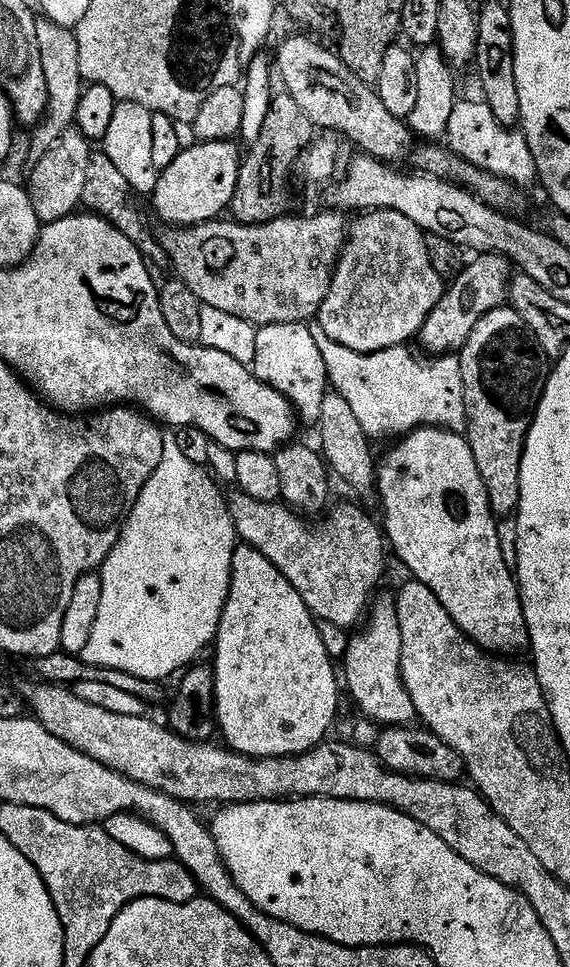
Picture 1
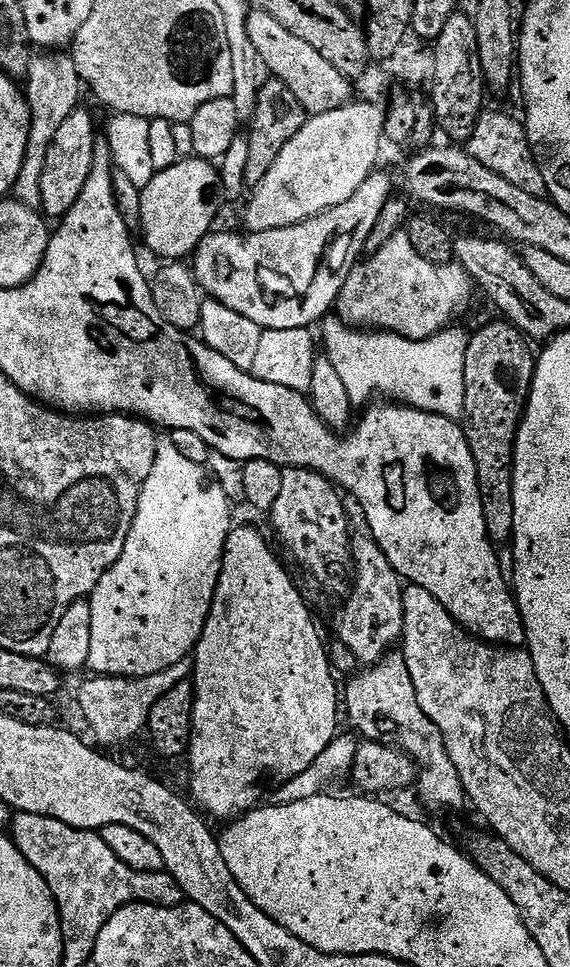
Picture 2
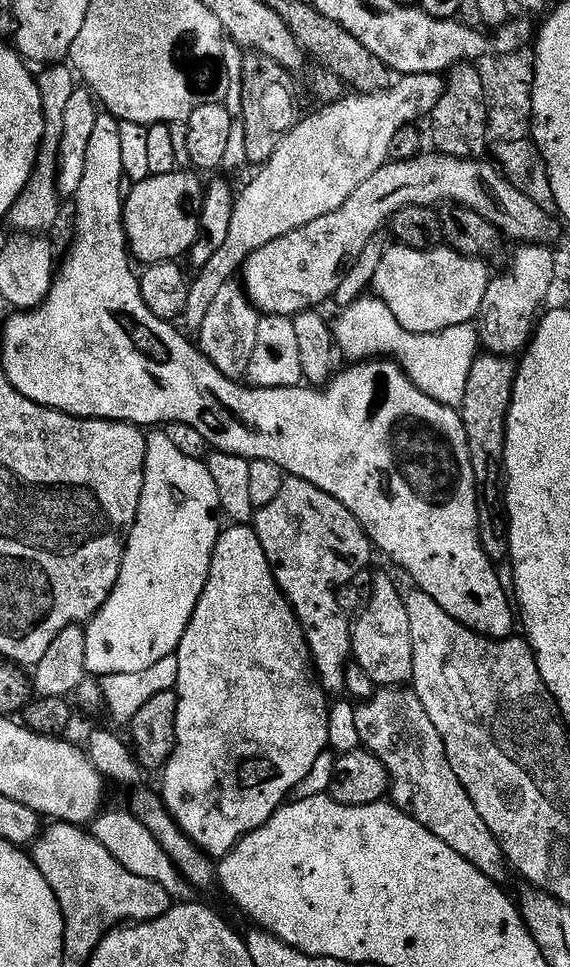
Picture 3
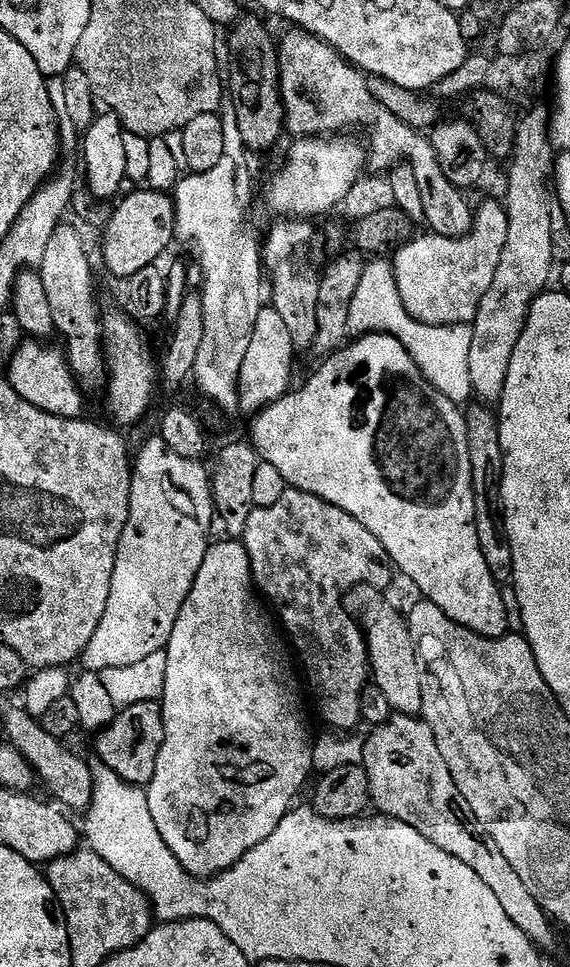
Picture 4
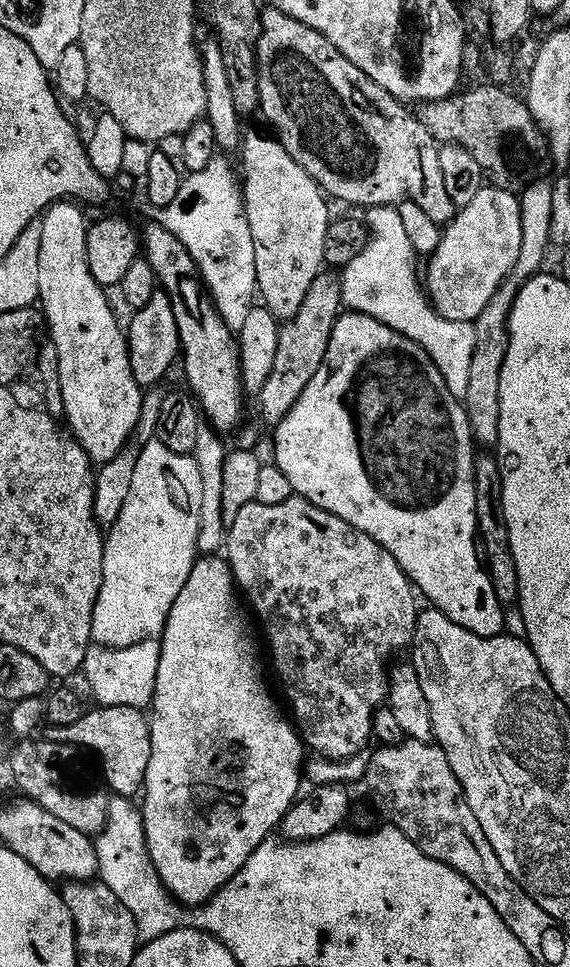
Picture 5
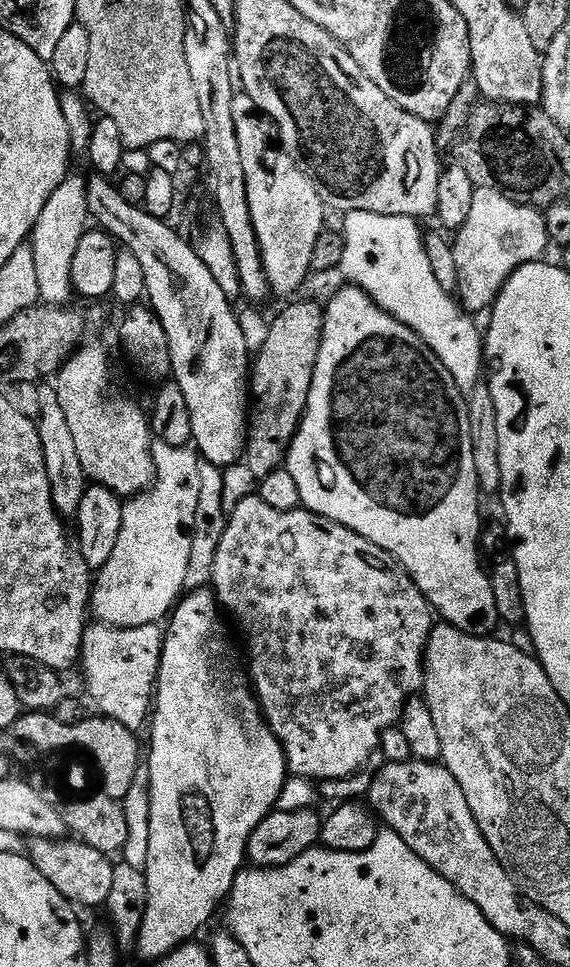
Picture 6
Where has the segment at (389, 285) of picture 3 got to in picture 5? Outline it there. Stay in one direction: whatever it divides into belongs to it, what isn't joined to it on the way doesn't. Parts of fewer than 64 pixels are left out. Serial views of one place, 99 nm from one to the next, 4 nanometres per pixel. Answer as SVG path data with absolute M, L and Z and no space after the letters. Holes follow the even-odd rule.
M482 187L475 195L474 202L459 209L456 219L443 229L441 244L427 261L429 264L426 291L429 300L436 307L436 312L450 322L470 324L476 321L482 314L482 310L490 306L490 298L498 294L505 280L512 275L520 251L522 251L522 210L519 195L501 188Z

